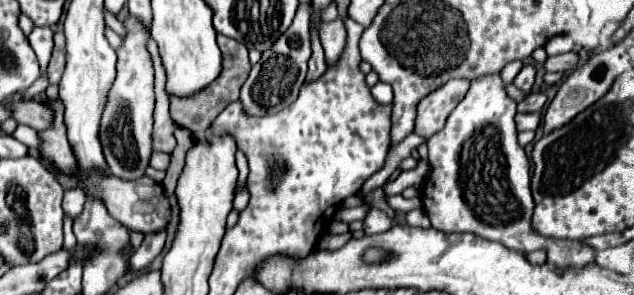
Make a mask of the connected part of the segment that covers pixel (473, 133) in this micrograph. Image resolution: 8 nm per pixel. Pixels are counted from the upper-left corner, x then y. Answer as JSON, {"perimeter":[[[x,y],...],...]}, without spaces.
{"perimeter":[[[487,74],[483,78],[475,78],[471,88],[457,104],[457,108],[447,118],[447,124],[441,132],[433,134],[427,140],[429,162],[433,166],[431,176],[423,184],[423,206],[431,218],[435,230],[441,232],[473,232],[485,240],[497,240],[519,252],[533,252],[539,248],[547,248],[547,262],[553,262],[557,268],[565,266],[585,266],[593,262],[595,250],[577,242],[577,240],[551,240],[533,232],[531,228],[531,212],[533,198],[529,190],[531,182],[531,164],[525,150],[517,144],[517,128],[515,128],[515,110],[517,102],[509,98],[505,90],[505,82],[501,74]]]}

